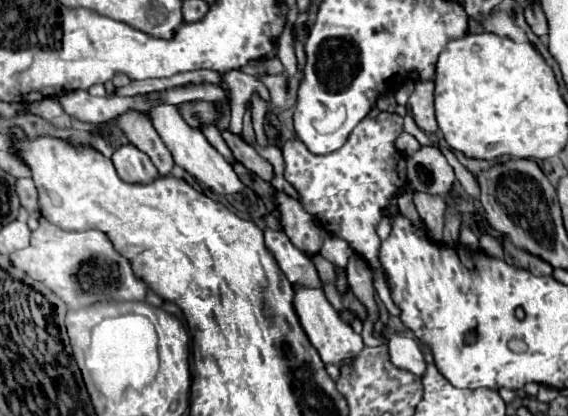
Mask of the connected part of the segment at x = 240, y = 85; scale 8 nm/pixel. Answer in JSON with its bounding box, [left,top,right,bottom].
[223,69,270,133]

